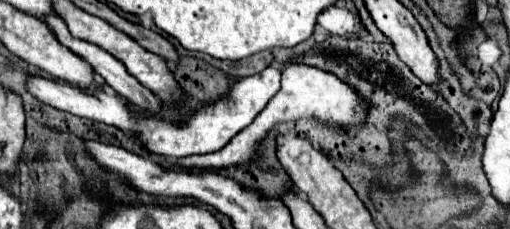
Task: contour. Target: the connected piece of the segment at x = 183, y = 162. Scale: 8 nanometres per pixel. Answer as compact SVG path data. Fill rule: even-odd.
M288 64L282 70L282 86L280 90L270 98L266 108L254 118L250 126L246 126L242 132L238 132L222 150L214 154L198 154L198 156L186 156L178 158L180 168L230 168L238 164L252 164L258 158L258 148L266 140L268 132L276 128L278 124L286 122L296 122L302 118L312 118L320 126L334 130L334 132L344 132L348 134L350 128L354 126L364 126L368 116L368 102L358 94L350 84L338 80L336 74L328 74L326 70L318 70L316 66L306 66L306 64Z

